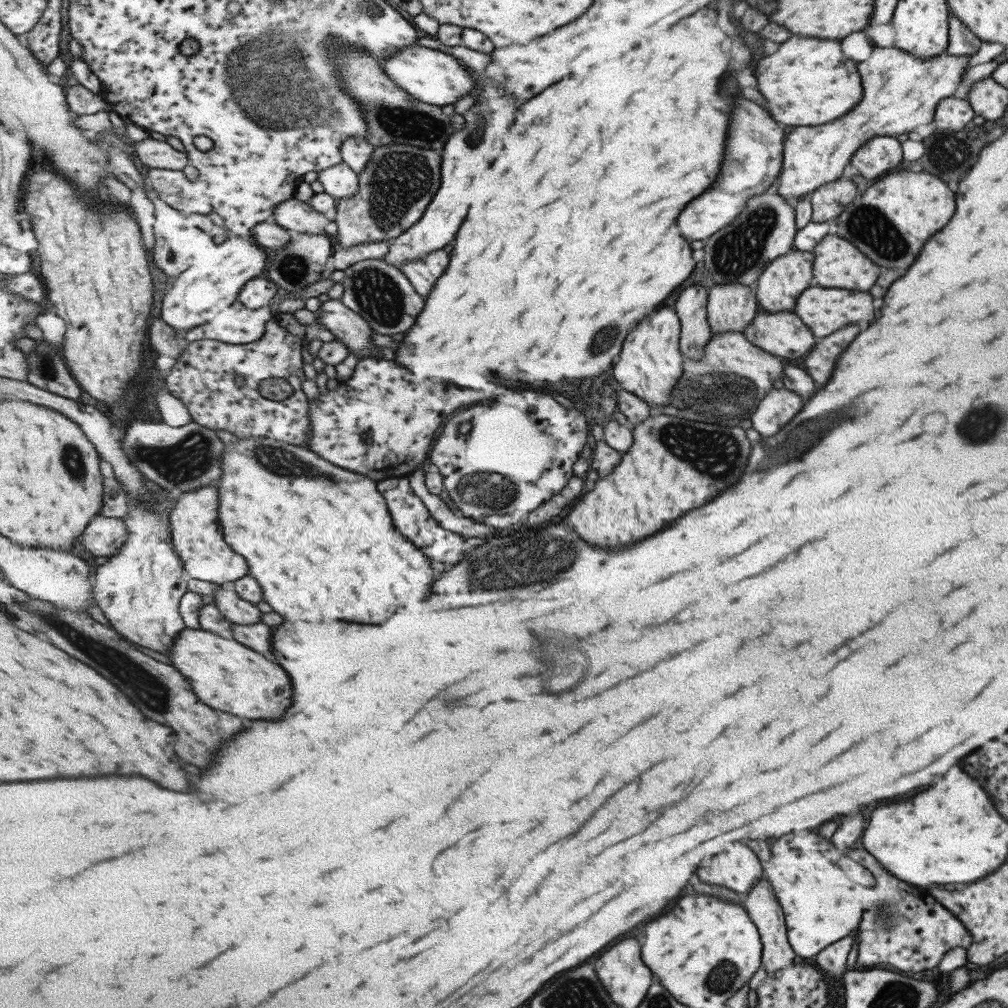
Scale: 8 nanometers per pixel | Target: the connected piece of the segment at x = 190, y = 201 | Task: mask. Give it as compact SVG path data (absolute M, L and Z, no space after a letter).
M149 168L149 178L159 196L182 213L209 214L213 211L205 187L198 180L188 180L183 171Z

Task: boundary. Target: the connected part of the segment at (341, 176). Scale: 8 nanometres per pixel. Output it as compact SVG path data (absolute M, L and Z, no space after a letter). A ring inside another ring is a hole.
M345 161L326 168L318 173L317 178L324 190L336 199L352 197L359 190L360 178Z

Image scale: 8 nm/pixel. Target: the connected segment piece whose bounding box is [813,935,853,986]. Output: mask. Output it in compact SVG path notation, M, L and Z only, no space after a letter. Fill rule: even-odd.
M852 935L844 936L837 940L837 942L822 948L817 952L815 960L813 960L815 968L827 976L833 982L833 986L835 984L839 986L842 983L842 974L845 973L846 956L849 956L847 952L849 952L852 942Z

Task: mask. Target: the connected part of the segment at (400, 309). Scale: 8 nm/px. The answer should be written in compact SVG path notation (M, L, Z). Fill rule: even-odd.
M385 259L363 260L345 269L344 274L341 282L344 286L343 304L359 313L374 332L382 335L407 332L415 324L417 314L425 308L425 298L416 291L409 277Z

